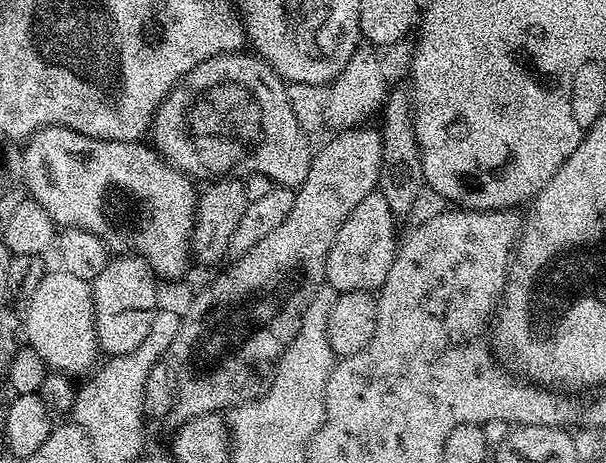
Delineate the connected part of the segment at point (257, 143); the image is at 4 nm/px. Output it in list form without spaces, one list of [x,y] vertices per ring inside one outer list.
[[[234,51],[232,55],[218,55],[212,59],[206,59],[205,61],[201,61],[201,65],[197,65],[190,71],[163,98],[162,105],[155,110],[155,119],[151,122],[149,139],[155,150],[164,156],[171,166],[176,167],[177,170],[195,181],[200,181],[199,179],[207,179],[203,181],[214,181],[220,177],[234,176],[236,173],[250,173],[269,177],[272,184],[280,187],[297,189],[305,181],[305,177],[309,177],[310,163],[313,156],[313,147],[307,144],[307,139],[309,139],[308,132],[303,131],[301,125],[297,125],[297,117],[293,117],[293,105],[289,105],[289,97],[287,96],[287,83],[280,79],[279,74],[268,65],[267,60],[260,59],[254,53],[244,53],[243,51]]]

